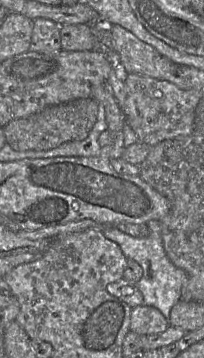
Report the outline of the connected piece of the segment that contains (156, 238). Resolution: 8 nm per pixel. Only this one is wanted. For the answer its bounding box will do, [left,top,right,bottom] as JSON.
[103,220,187,320]

